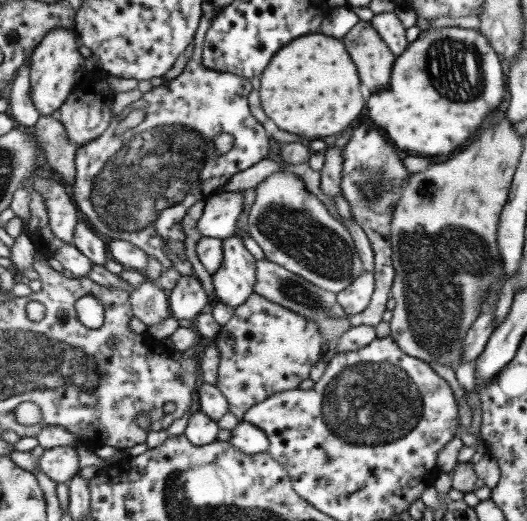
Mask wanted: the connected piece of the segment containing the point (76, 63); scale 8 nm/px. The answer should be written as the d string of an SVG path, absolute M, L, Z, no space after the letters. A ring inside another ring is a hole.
M52 29L31 55L31 88L34 105L42 116L50 116L61 109L74 87L91 73L86 69L86 58L80 53L80 37L68 29Z

